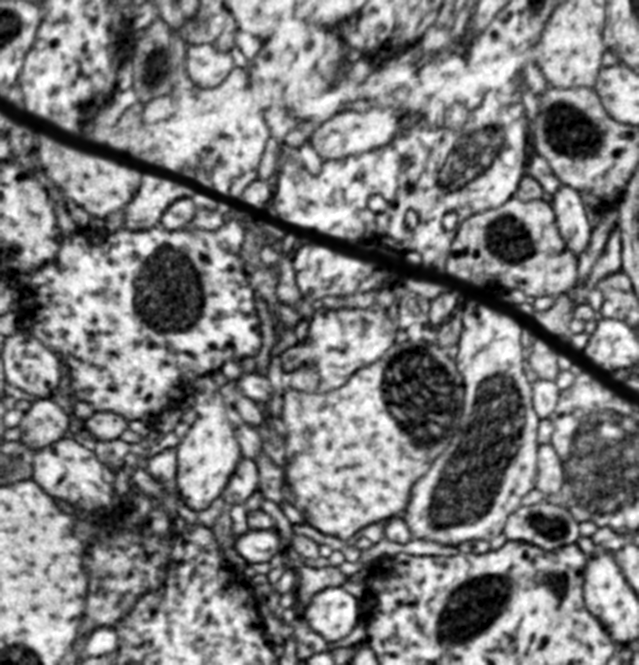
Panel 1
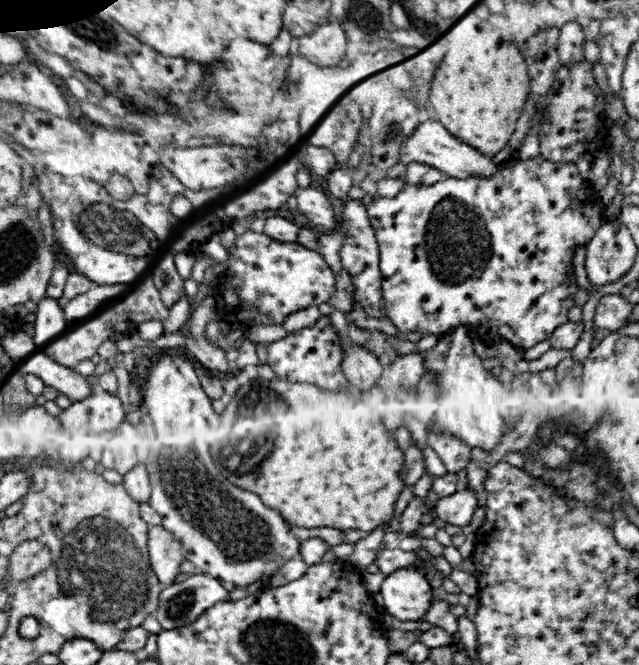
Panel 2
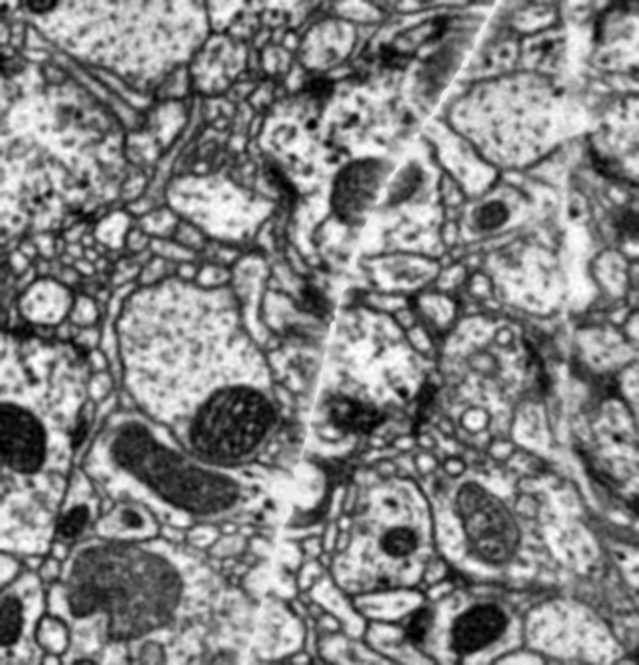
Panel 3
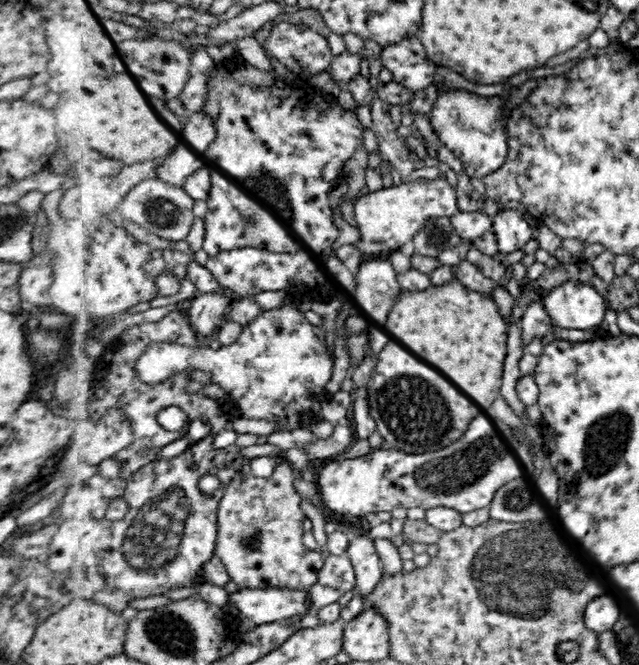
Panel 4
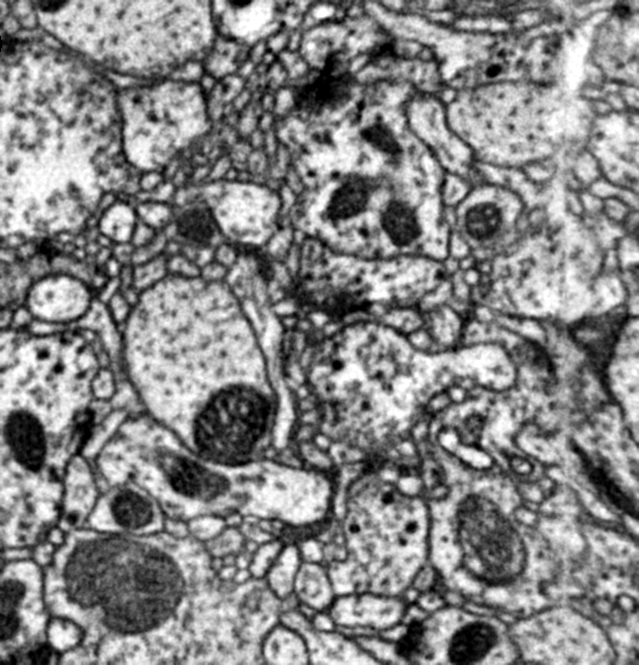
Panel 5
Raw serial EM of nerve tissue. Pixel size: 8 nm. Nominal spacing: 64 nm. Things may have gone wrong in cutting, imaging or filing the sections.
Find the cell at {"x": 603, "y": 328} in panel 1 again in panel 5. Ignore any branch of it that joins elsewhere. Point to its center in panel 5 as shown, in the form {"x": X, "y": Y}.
{"x": 283, "y": 649}

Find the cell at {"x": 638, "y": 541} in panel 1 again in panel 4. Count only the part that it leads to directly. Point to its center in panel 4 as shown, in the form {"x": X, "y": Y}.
{"x": 602, "y": 615}

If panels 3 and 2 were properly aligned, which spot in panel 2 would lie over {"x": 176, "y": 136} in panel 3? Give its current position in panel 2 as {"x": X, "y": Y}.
{"x": 536, "y": 421}

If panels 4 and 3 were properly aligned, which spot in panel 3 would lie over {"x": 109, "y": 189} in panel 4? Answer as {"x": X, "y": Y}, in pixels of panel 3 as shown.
{"x": 539, "y": 190}

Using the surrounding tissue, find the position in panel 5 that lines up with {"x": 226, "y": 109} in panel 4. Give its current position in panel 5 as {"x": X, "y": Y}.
{"x": 400, "y": 99}

